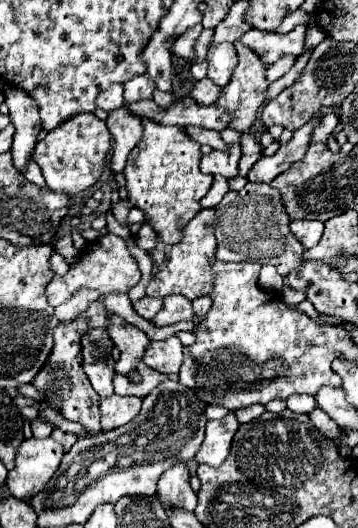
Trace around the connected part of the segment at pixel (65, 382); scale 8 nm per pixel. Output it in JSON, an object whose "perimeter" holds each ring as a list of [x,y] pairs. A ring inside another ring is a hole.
{"perimeter":[[[92,304],[90,312],[80,316],[80,320],[76,320],[76,324],[68,324],[68,328],[58,326],[54,332],[52,356],[48,358],[46,368],[42,368],[34,380],[34,386],[46,396],[46,400],[52,404],[58,404],[62,408],[64,418],[68,418],[72,422],[80,422],[92,434],[102,432],[102,428],[100,428],[100,396],[96,396],[96,390],[92,388],[90,380],[84,376],[84,370],[80,368],[80,336],[84,332],[88,332],[90,328],[98,328],[98,326],[106,328],[108,316],[110,316],[110,312],[106,312],[100,304]]]}

